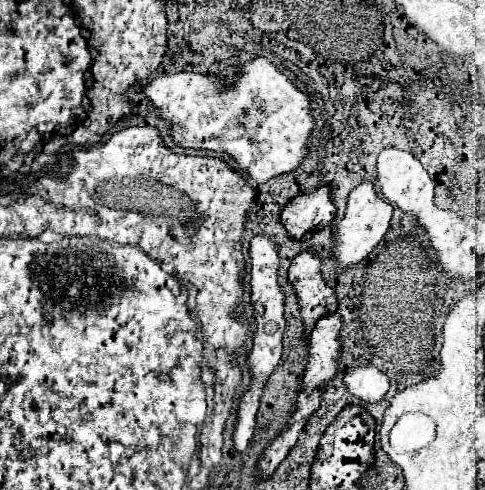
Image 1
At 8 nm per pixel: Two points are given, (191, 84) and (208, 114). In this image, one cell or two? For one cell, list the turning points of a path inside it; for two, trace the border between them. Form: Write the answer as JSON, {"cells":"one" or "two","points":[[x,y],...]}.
{"cells":"one","points":[[197,99]]}

